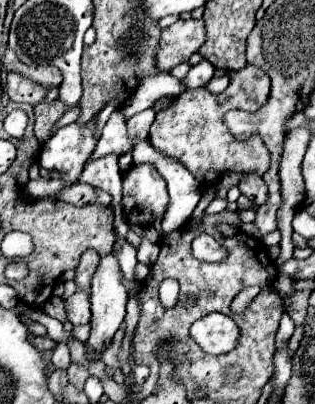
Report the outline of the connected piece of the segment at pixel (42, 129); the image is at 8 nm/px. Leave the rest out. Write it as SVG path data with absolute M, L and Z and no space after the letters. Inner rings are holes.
M55 98L53 102L39 102L35 106L35 136L37 140L43 144L51 138L51 130L55 128L55 124L59 122L59 118L67 112L67 106L63 106L63 102L59 102L59 98Z

